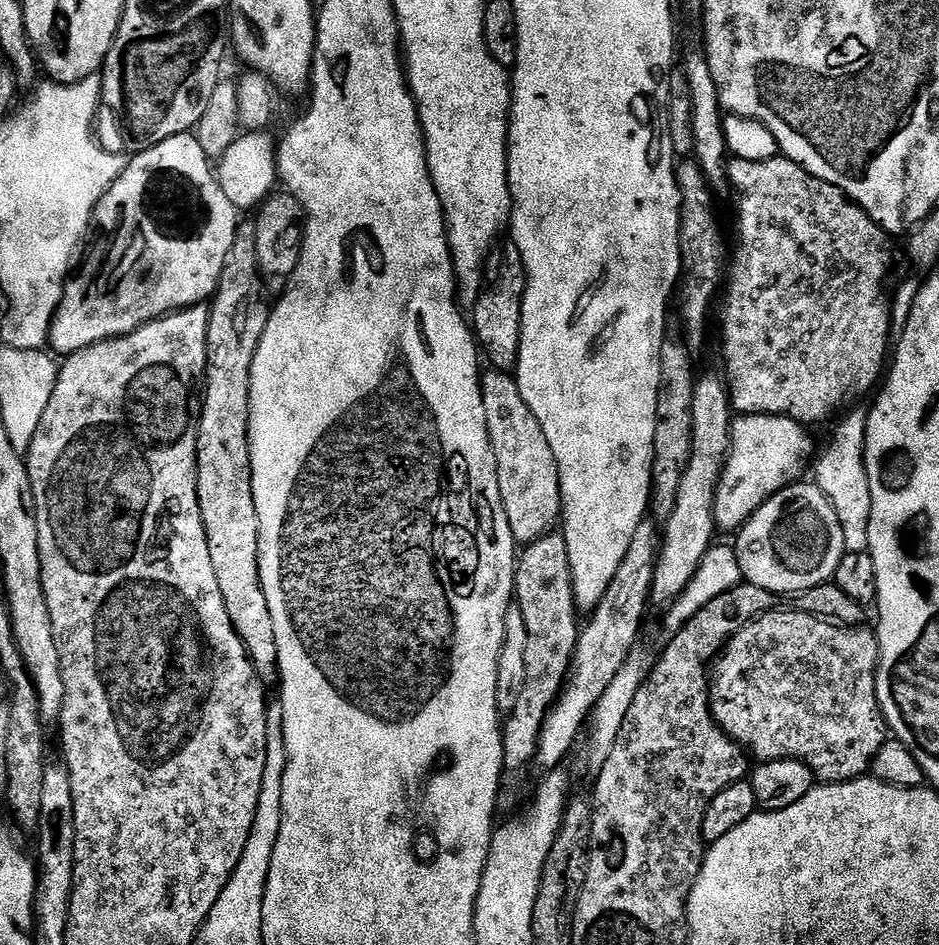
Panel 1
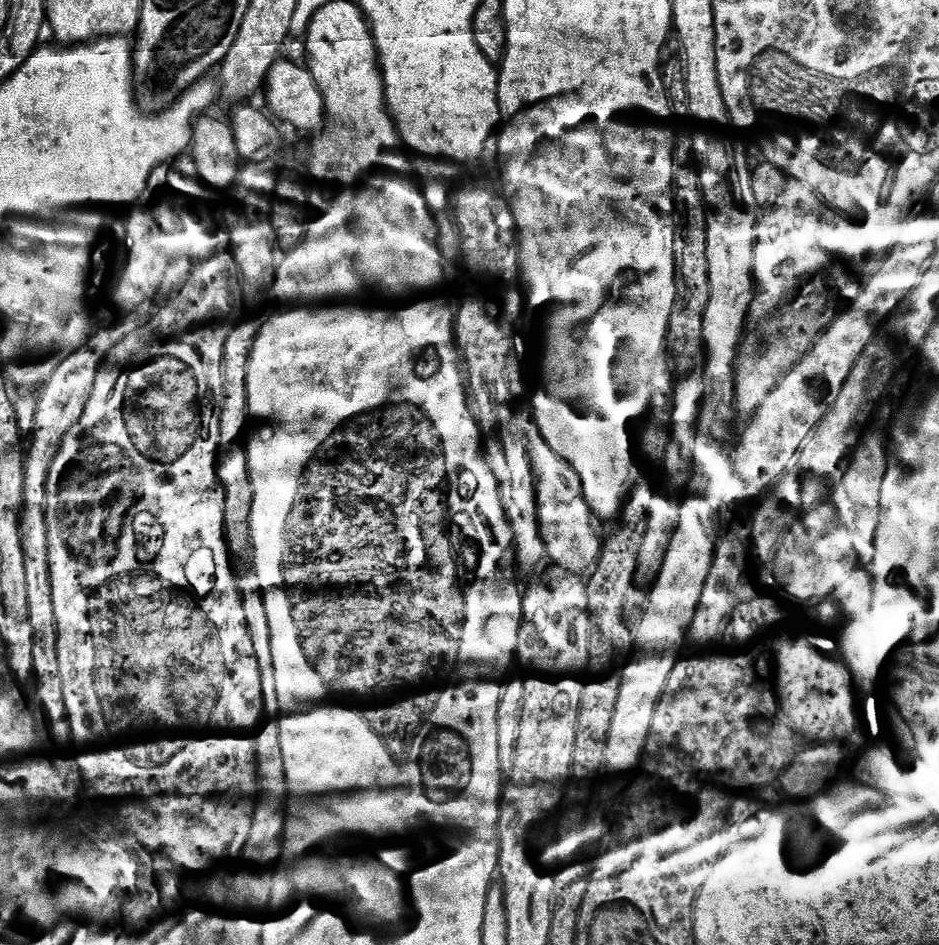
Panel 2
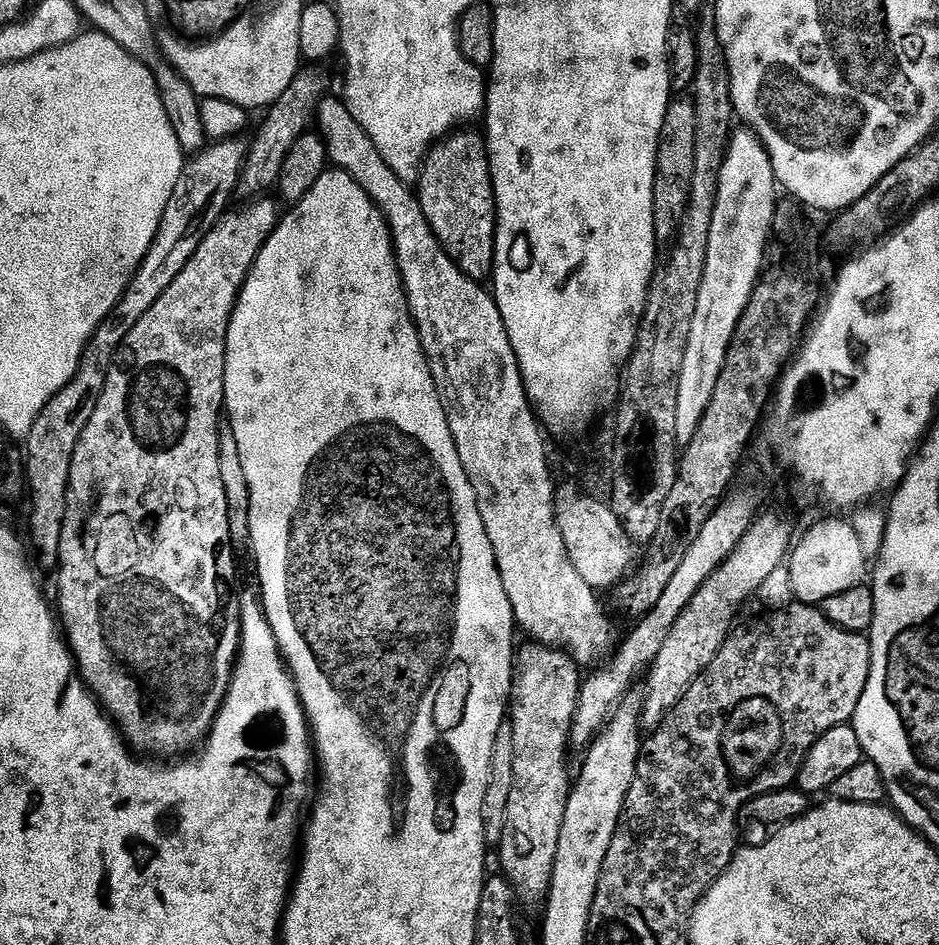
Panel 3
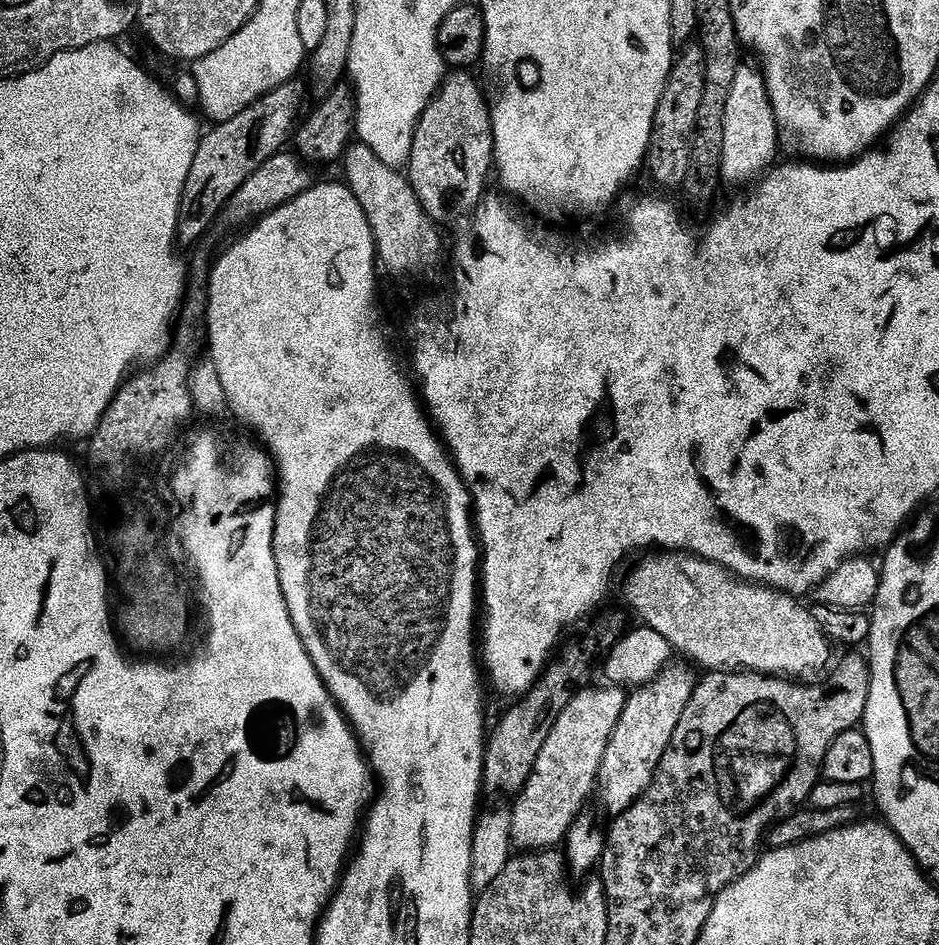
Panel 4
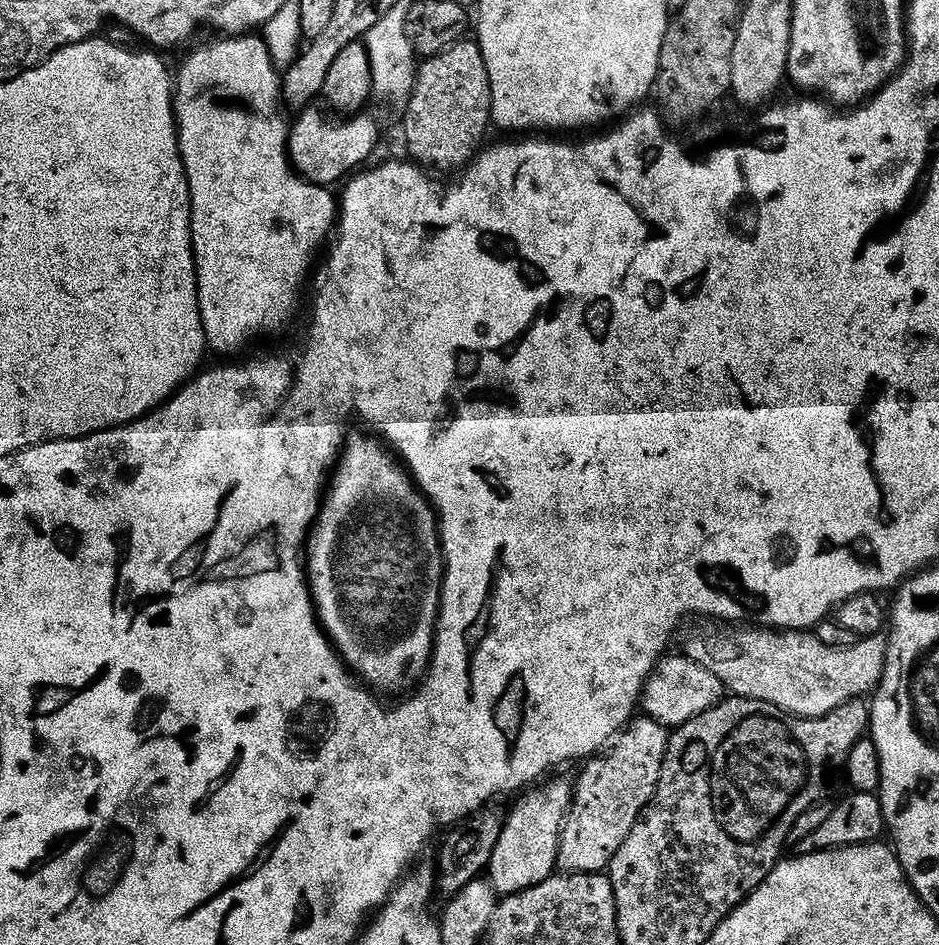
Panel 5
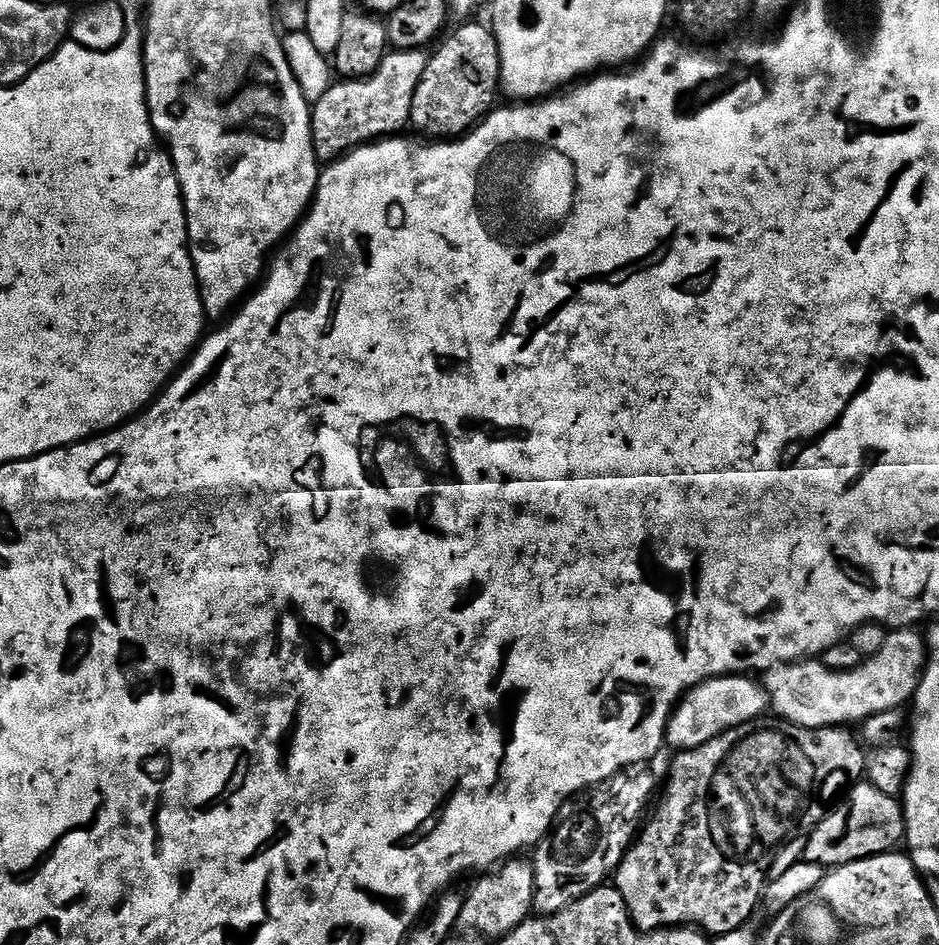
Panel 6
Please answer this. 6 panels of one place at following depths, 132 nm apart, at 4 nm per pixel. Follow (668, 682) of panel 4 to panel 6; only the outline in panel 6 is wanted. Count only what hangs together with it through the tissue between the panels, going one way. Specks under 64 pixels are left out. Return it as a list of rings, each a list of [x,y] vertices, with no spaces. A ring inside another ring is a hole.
[[[628,770],[617,772],[611,780],[599,785],[600,801],[596,805],[592,804],[590,811],[597,815],[600,837],[595,848],[581,856],[579,864],[568,866],[568,862],[553,863],[553,860],[548,859],[547,854],[538,851],[533,853],[532,861],[535,870],[533,911],[537,915],[552,915],[560,912],[579,896],[585,896],[589,890],[601,887],[607,881],[604,879],[607,876],[609,879],[615,873],[641,827],[642,817],[645,815],[644,803],[651,798],[655,788],[655,778],[647,776],[644,770],[637,771],[635,774]]]

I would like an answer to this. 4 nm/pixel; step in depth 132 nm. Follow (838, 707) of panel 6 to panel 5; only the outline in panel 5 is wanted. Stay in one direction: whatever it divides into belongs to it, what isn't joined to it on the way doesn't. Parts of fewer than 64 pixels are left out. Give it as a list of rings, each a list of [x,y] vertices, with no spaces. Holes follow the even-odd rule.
[[[716,626],[696,632],[688,640],[686,654],[694,662],[706,666],[714,678],[723,682],[731,695],[770,702],[793,716],[825,716],[851,700],[875,693],[884,677],[887,635],[857,639],[849,648],[835,648],[808,630],[773,630],[763,626]]]

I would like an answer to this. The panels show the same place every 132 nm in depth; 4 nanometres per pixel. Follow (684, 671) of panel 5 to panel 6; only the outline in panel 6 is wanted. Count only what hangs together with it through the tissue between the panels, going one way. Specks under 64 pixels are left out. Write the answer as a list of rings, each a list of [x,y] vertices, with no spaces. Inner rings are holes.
[[[748,674],[715,676],[684,693],[680,703],[673,708],[664,732],[667,747],[672,750],[697,748],[734,726],[761,719],[770,708],[768,692],[761,683],[756,681],[755,684],[752,680],[755,679]]]

